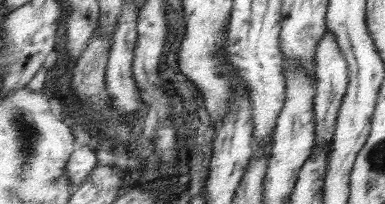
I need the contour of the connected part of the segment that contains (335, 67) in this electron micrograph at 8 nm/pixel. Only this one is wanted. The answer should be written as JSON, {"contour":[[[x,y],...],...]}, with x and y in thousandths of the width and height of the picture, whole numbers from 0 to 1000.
{"contour":[[[855,142],[849,172],[834,196],[821,299],[826,309],[818,348],[826,426],[821,466],[823,711],[847,711],[873,676],[883,544],[912,407],[912,328],[906,328],[896,255],[886,240],[883,196],[875,191],[870,152]]]}

